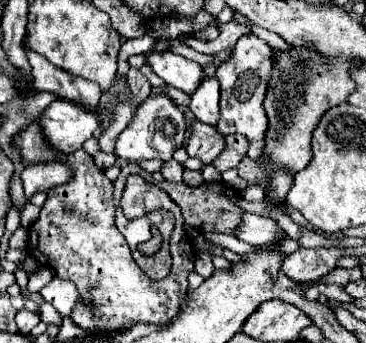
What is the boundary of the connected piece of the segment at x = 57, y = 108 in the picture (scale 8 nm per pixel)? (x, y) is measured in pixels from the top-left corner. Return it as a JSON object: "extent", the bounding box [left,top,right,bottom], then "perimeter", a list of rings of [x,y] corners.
{"extent":[40,100,98,154],"perimeter":[[[54,100],[42,114],[40,126],[46,142],[62,152],[72,154],[82,148],[82,144],[92,136],[98,128],[98,112],[84,112],[84,108],[76,108],[76,104],[64,104]]]}

